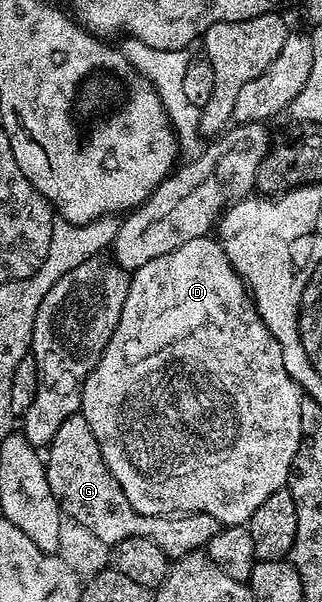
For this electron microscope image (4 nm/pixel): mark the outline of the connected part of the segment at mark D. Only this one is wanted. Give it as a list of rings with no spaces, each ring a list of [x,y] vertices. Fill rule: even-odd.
[[[214,236],[189,239],[177,251],[169,251],[165,255],[157,255],[157,259],[149,259],[141,268],[130,274],[127,282],[125,305],[121,307],[119,326],[113,331],[101,359],[93,367],[93,371],[85,379],[81,395],[81,412],[89,423],[89,431],[93,431],[93,439],[97,439],[97,447],[101,447],[101,455],[117,483],[121,483],[121,491],[125,491],[125,499],[141,515],[146,517],[165,517],[185,513],[204,513],[213,515],[220,526],[247,525],[253,511],[273,495],[273,491],[284,488],[291,476],[291,464],[299,450],[301,435],[301,399],[305,396],[300,382],[294,381],[285,371],[285,359],[281,355],[281,347],[277,339],[265,327],[261,315],[255,309],[248,286],[242,277],[235,272],[229,259],[223,253],[223,246]]]

